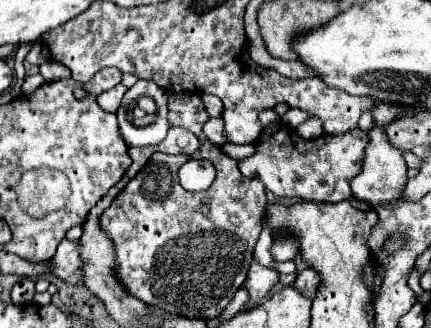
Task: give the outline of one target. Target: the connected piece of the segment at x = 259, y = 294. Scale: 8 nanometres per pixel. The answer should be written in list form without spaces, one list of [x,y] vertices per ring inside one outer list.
[[[253,262],[249,268],[249,274],[247,274],[247,280],[245,280],[245,286],[251,294],[251,302],[245,308],[249,310],[249,306],[261,302],[277,282],[279,282],[279,274],[275,270],[265,268],[259,262]]]

